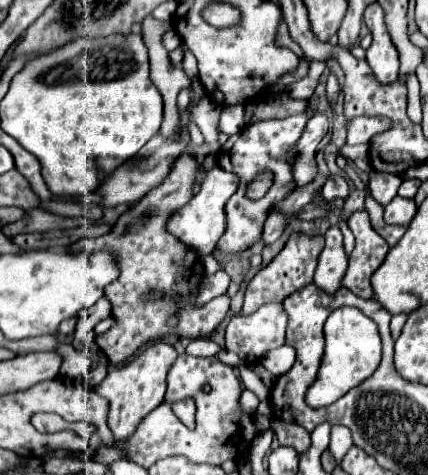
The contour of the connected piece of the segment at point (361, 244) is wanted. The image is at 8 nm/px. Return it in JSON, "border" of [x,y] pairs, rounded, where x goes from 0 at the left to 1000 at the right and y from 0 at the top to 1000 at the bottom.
{"border":[[[850,444],[822,448],[813,474],[832,499],[832,520],[822,537],[815,537],[799,602],[846,629],[869,629],[874,613],[864,600],[864,583],[897,554],[897,541],[911,520],[869,482],[869,474],[860,469],[860,453],[850,453]]]}

